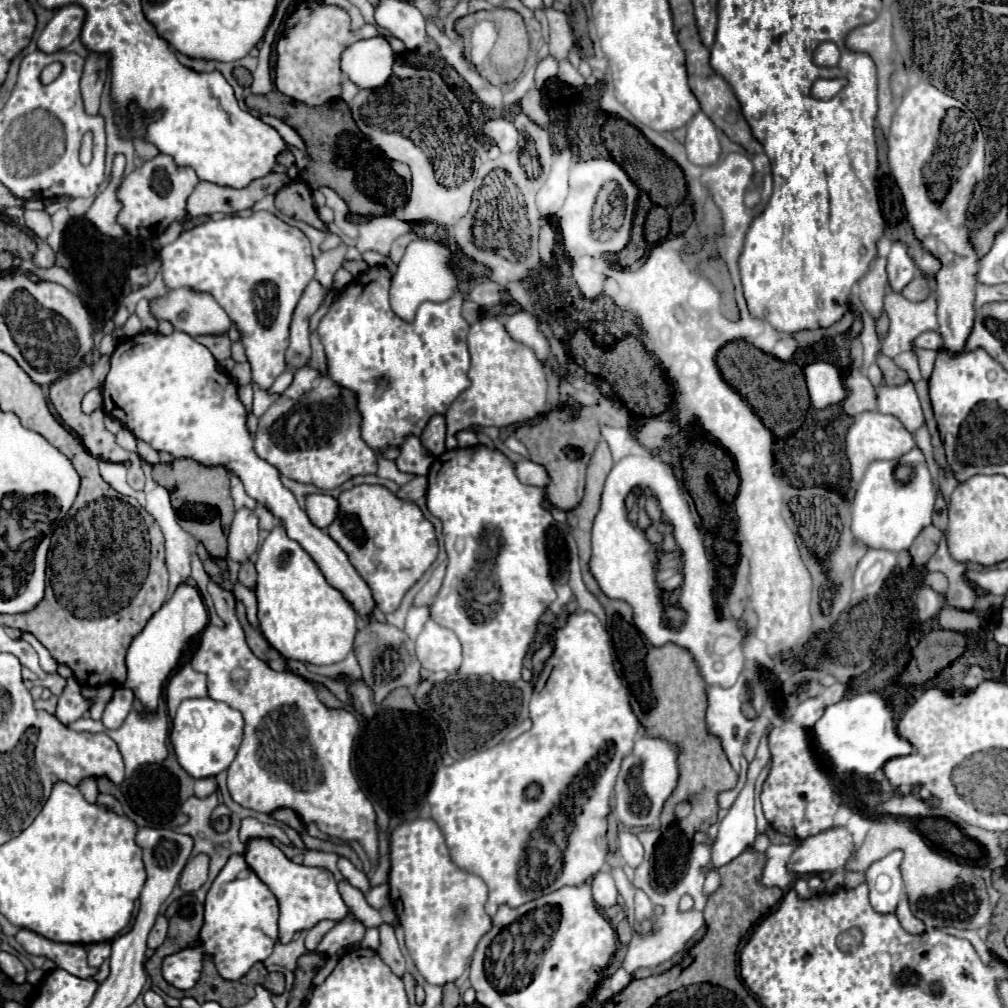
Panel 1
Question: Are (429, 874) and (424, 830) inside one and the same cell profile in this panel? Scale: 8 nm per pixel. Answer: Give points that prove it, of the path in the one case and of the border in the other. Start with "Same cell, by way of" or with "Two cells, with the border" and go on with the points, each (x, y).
Same cell, by way of (428, 874)

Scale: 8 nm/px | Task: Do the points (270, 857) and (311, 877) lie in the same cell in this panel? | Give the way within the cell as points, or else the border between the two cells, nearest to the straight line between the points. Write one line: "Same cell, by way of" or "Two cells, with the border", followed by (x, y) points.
Same cell, by way of (307, 872)

